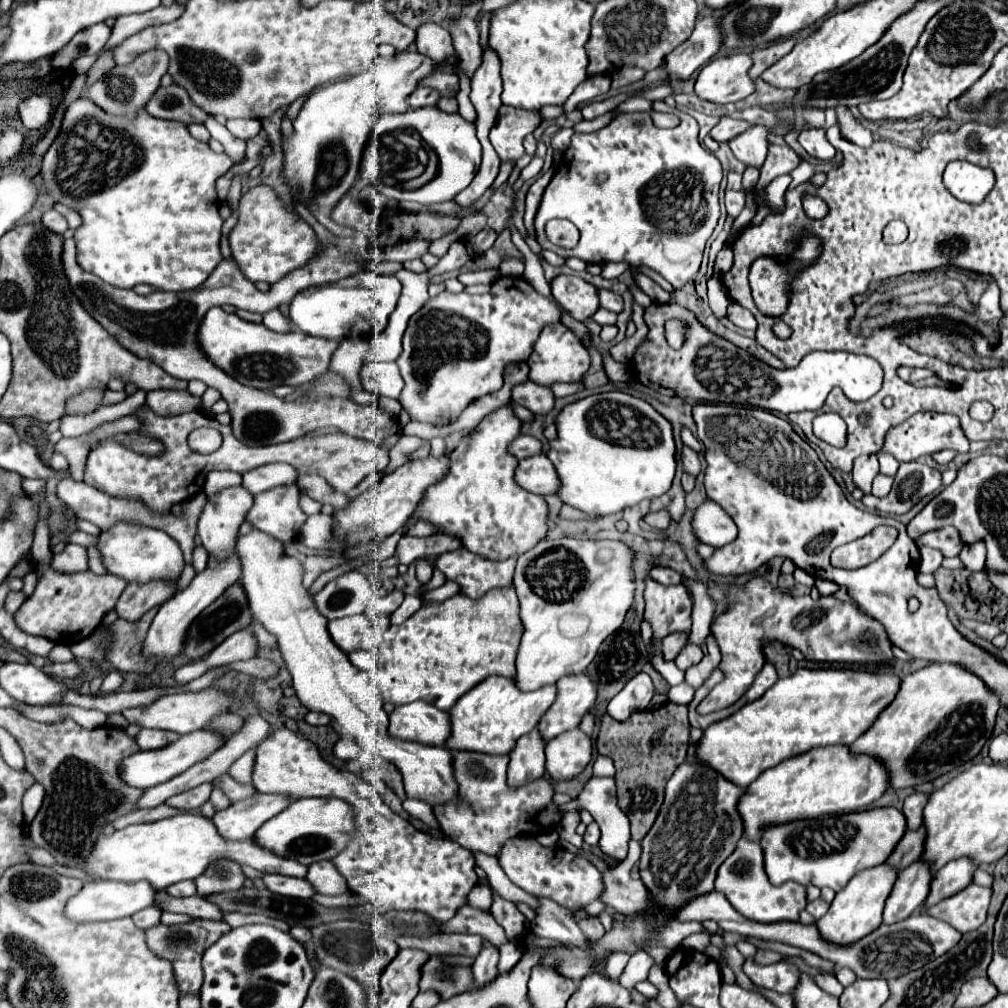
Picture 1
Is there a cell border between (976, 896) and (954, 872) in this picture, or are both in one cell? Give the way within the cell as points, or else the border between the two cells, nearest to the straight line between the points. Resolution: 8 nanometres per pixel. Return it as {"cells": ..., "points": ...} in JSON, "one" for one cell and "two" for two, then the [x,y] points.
{"cells":"two","points":[[923,911],[933,908],[939,901],[947,900],[949,897],[956,895],[972,882]]}

